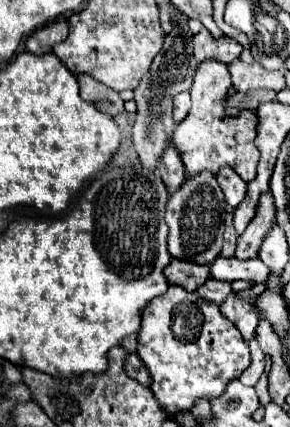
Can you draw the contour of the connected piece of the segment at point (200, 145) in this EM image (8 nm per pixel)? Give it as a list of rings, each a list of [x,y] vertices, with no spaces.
[[[205,61],[199,65],[193,87],[191,87],[191,101],[193,107],[189,115],[177,125],[173,131],[173,147],[179,151],[179,157],[185,165],[185,177],[191,179],[201,171],[209,171],[213,175],[219,173],[221,167],[231,167],[235,173],[245,181],[253,181],[259,163],[259,149],[255,147],[255,127],[257,115],[255,113],[241,113],[239,117],[229,117],[223,109],[223,99],[227,89],[231,87],[227,65],[219,61]]]

